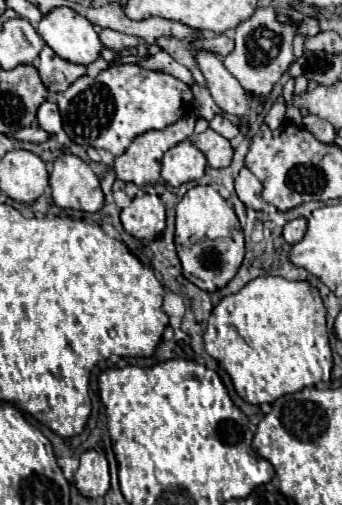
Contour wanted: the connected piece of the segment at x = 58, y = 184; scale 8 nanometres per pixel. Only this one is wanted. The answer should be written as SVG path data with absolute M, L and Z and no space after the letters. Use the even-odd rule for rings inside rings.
M65 153L55 159L49 177L53 201L63 209L79 209L95 213L103 207L103 191L99 177L79 157Z

